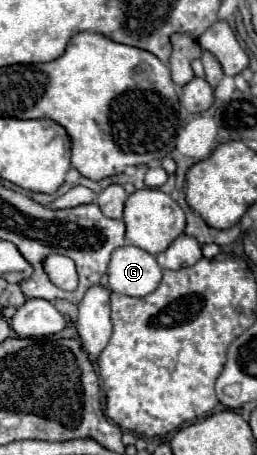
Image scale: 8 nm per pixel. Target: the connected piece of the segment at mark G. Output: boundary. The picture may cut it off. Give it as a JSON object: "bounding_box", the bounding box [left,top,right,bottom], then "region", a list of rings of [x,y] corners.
{"bounding_box":[108,245,162,297],"region":[[[124,245],[112,253],[108,277],[108,287],[114,293],[144,297],[158,287],[162,279],[162,269],[152,253],[134,245]]]}

